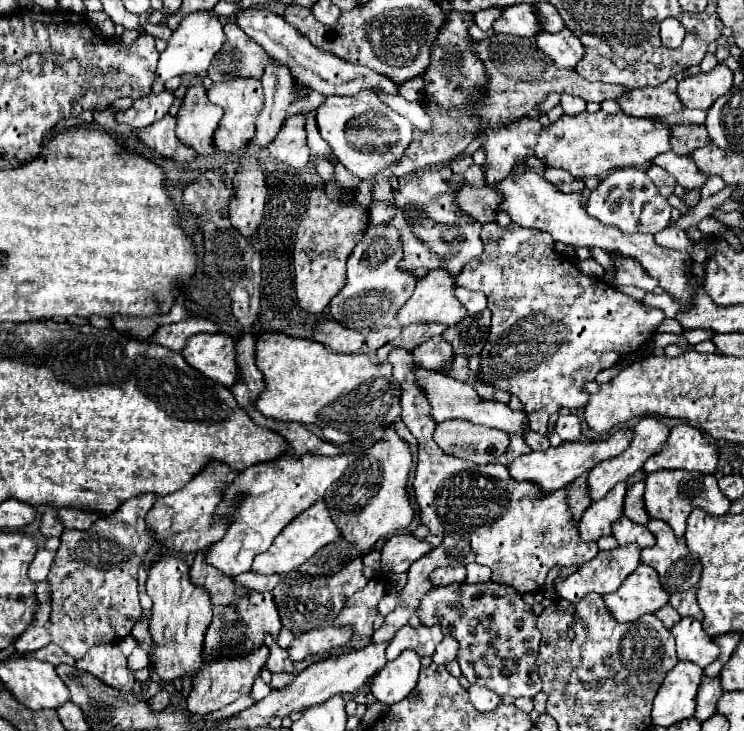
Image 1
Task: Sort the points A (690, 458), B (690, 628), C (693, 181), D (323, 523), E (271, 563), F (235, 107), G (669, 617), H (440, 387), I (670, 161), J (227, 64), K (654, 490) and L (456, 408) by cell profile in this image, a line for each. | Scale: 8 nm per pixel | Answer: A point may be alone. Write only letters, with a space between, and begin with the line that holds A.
A
B
C I
D E
F
G
H L
J
K

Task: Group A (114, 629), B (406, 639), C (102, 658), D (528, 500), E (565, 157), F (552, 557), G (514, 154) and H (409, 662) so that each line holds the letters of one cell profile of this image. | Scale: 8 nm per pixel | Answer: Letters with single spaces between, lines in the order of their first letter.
A
B
C
D F
E
G
H

